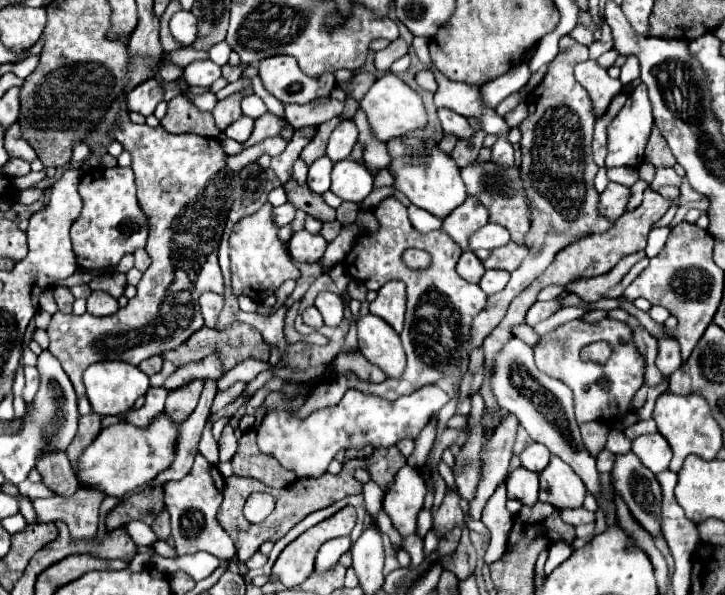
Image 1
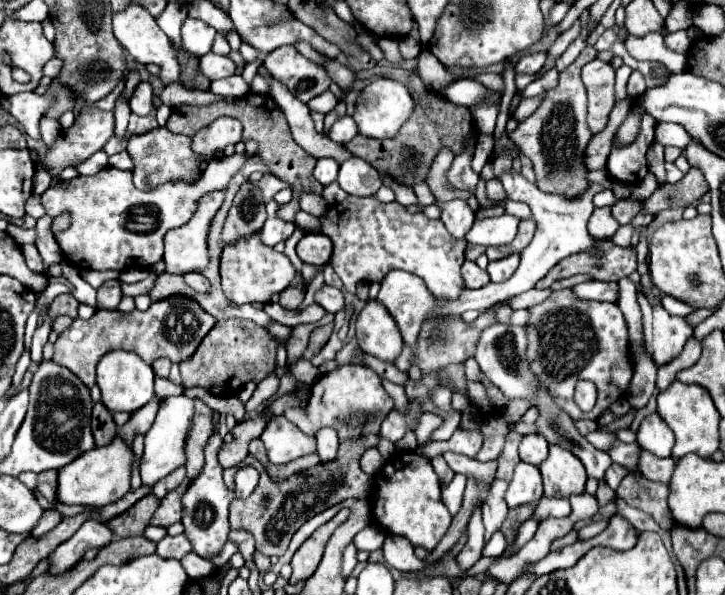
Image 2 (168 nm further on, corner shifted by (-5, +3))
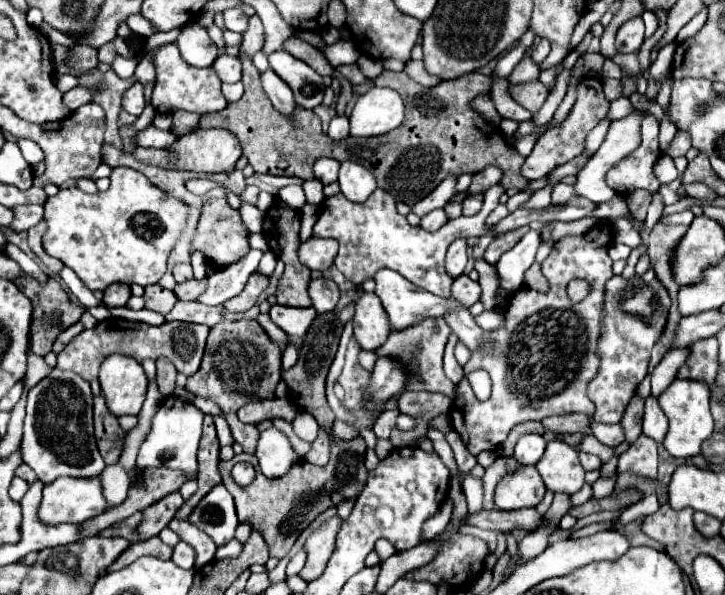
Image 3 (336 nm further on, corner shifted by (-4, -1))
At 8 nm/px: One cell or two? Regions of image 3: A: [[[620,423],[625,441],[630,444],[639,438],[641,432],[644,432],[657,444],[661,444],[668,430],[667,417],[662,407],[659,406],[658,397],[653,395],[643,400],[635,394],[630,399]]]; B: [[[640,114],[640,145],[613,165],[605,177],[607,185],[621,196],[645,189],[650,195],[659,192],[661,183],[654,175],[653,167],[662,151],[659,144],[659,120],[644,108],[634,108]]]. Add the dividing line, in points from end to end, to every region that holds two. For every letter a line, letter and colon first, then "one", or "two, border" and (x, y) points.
A: two, border (644, 400), (641, 421), (642, 431)
B: one

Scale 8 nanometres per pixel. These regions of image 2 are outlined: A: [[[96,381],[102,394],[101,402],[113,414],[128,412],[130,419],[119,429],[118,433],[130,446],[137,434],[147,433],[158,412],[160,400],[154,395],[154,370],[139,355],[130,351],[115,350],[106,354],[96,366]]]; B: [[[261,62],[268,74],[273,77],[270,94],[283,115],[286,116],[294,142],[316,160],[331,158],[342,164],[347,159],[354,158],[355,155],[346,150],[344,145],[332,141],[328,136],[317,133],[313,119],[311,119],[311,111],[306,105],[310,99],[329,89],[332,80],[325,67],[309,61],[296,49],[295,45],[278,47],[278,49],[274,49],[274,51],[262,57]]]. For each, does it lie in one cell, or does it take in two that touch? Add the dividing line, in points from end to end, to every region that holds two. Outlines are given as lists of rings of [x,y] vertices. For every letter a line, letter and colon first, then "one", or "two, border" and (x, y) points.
A: two, border (155, 396), (143, 406), (130, 413)
B: two, border (273, 80), (281, 82), (305, 104)

